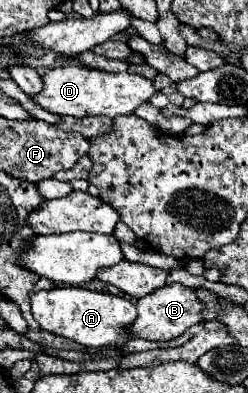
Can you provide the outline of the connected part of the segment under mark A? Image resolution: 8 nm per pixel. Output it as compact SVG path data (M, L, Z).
M57 286L53 290L41 290L29 294L31 314L39 322L43 330L49 330L51 334L57 334L67 340L75 340L81 346L101 348L107 344L123 344L131 340L133 336L123 330L123 326L129 326L135 320L135 304L121 296L111 296L105 292L91 292L83 288L73 286Z

